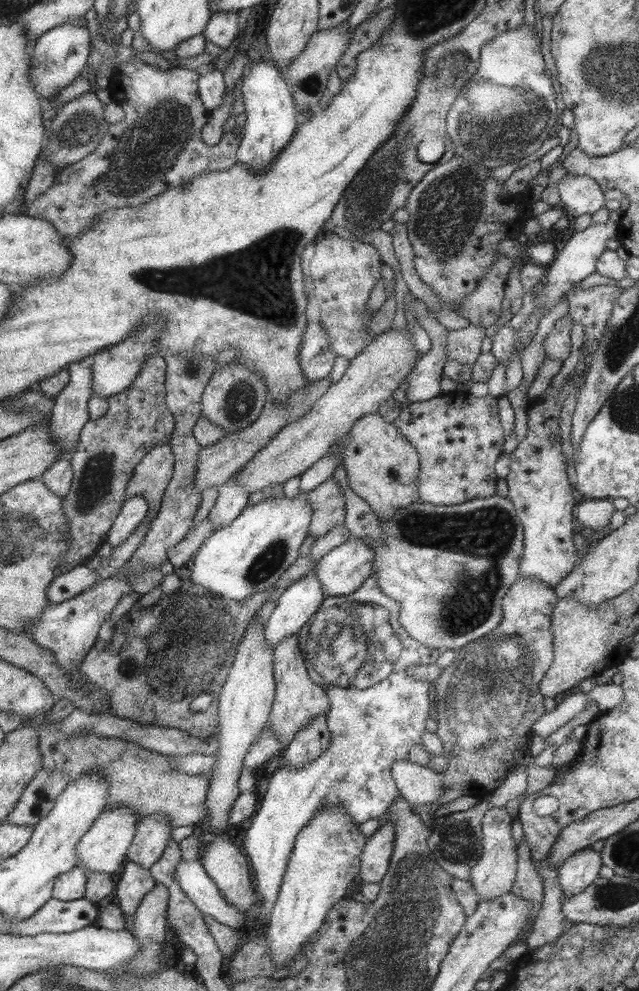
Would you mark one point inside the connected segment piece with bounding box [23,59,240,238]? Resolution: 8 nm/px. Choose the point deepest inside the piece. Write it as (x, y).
(157, 146)

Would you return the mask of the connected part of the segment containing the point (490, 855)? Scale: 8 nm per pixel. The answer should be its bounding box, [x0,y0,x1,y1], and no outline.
[469,807,517,901]

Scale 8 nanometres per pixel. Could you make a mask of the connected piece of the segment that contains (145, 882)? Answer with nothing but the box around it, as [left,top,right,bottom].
[114,860,156,934]

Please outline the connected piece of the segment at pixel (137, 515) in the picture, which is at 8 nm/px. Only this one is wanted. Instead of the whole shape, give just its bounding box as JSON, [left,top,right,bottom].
[104,494,147,549]

